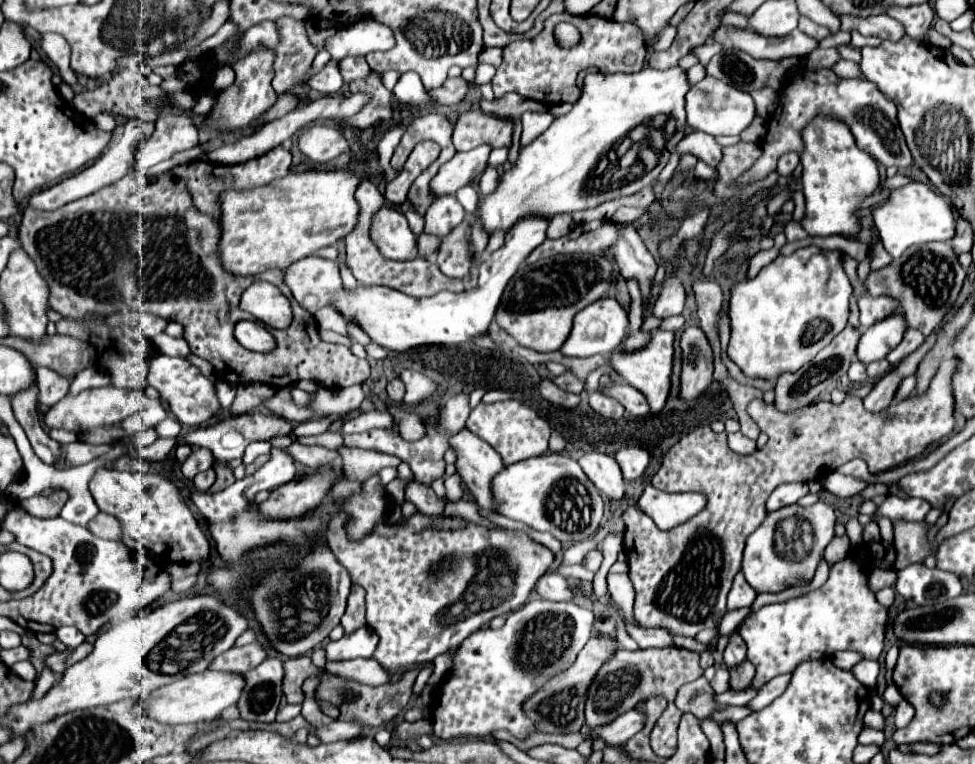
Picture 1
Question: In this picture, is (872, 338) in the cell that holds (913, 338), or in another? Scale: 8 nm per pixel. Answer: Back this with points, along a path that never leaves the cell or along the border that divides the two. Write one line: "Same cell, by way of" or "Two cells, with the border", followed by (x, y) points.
Two cells, with the border (885, 359), (885, 357), (902, 341), (905, 331), (908, 328)

